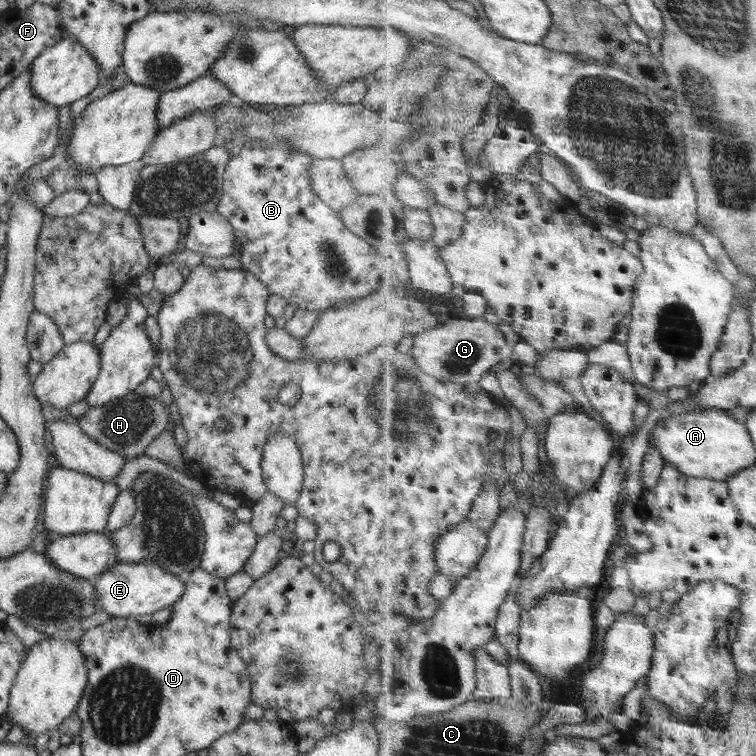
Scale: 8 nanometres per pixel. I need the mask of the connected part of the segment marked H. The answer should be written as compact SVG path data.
M134 391L102 406L90 406L84 415L77 418L77 423L84 434L100 446L118 452L126 459L139 457L162 432L172 432L178 426L160 397L144 397Z

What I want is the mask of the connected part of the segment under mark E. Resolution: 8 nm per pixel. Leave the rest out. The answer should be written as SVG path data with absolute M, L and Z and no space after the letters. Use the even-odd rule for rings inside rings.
M117 562L94 582L96 603L113 617L133 618L137 614L152 614L180 600L184 581L154 563Z

